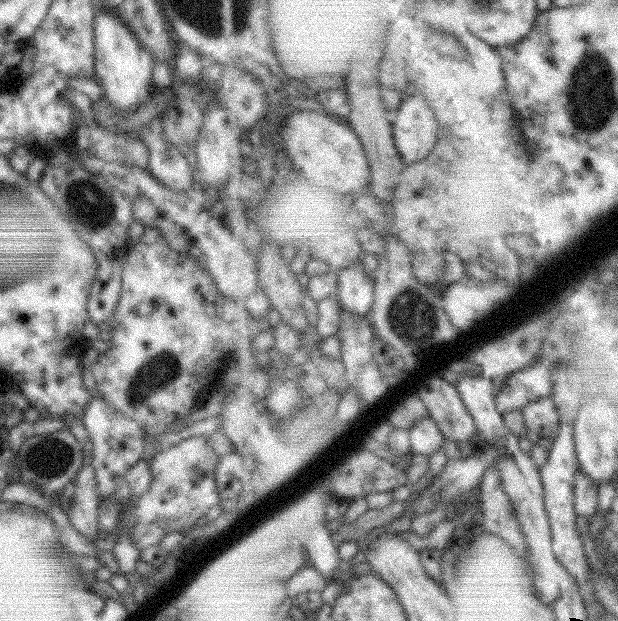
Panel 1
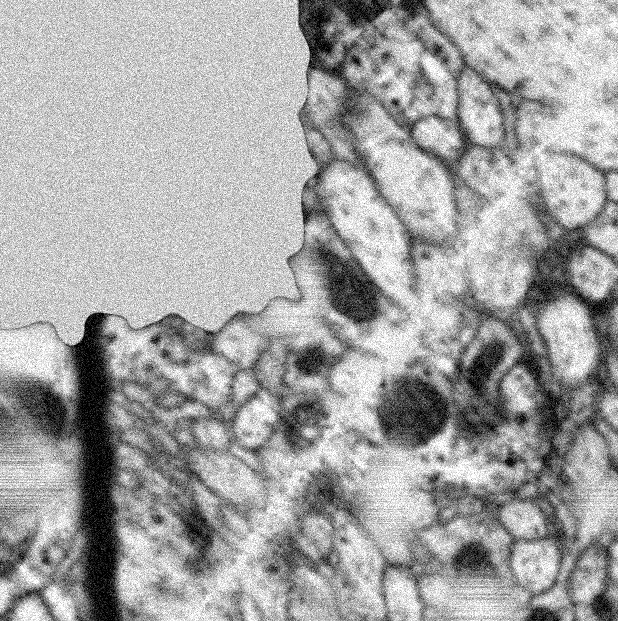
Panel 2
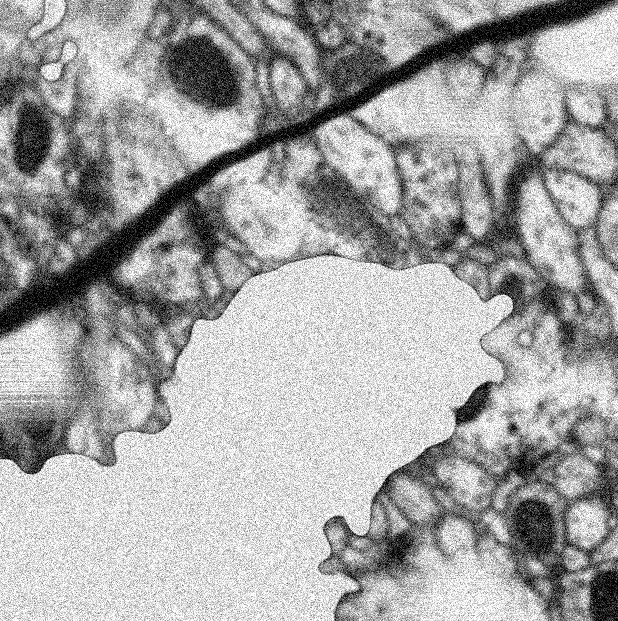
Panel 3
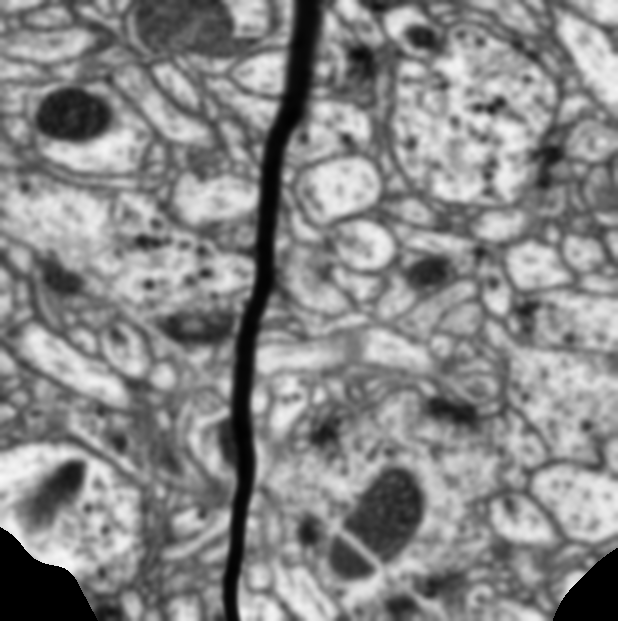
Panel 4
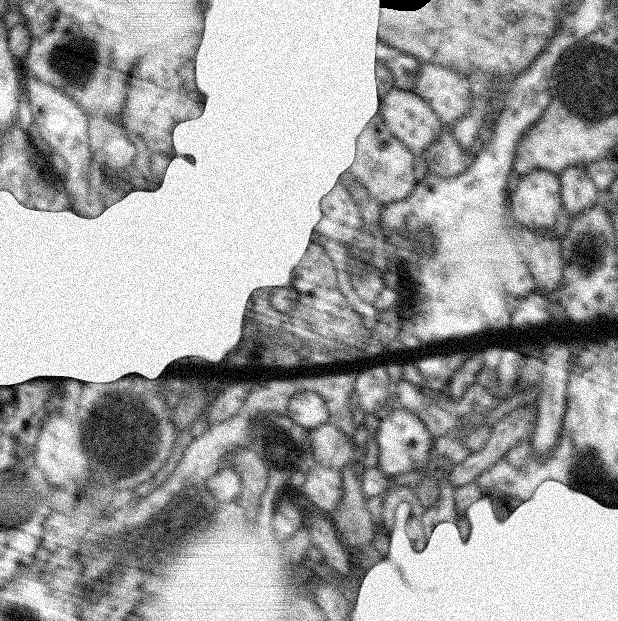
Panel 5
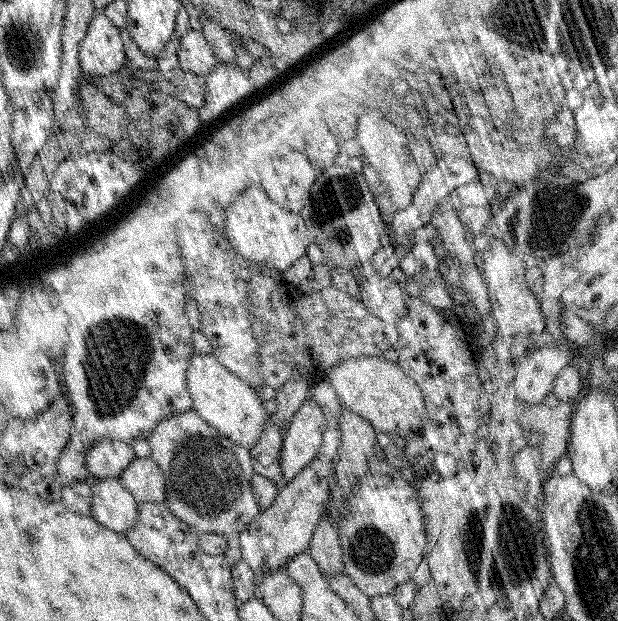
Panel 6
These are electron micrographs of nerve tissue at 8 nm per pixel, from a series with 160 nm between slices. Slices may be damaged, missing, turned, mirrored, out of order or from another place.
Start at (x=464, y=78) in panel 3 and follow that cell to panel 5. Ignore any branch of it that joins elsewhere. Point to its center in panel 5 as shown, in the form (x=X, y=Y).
(x=446, y=159)

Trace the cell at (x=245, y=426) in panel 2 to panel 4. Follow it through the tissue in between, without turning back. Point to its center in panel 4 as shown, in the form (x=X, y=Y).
(x=362, y=243)

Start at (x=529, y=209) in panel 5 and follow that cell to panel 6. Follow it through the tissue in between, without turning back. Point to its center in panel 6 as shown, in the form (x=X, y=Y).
(x=23, y=384)

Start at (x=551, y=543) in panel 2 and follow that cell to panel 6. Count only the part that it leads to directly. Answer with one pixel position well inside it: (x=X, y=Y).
(x=101, y=50)

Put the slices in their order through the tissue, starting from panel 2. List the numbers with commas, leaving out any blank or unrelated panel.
2, 3, 4, 6, 1, 5

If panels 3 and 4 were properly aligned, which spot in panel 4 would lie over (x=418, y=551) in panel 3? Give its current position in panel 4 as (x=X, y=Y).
(x=536, y=306)

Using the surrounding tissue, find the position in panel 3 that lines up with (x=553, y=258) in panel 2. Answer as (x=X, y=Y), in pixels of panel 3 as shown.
(x=539, y=192)

